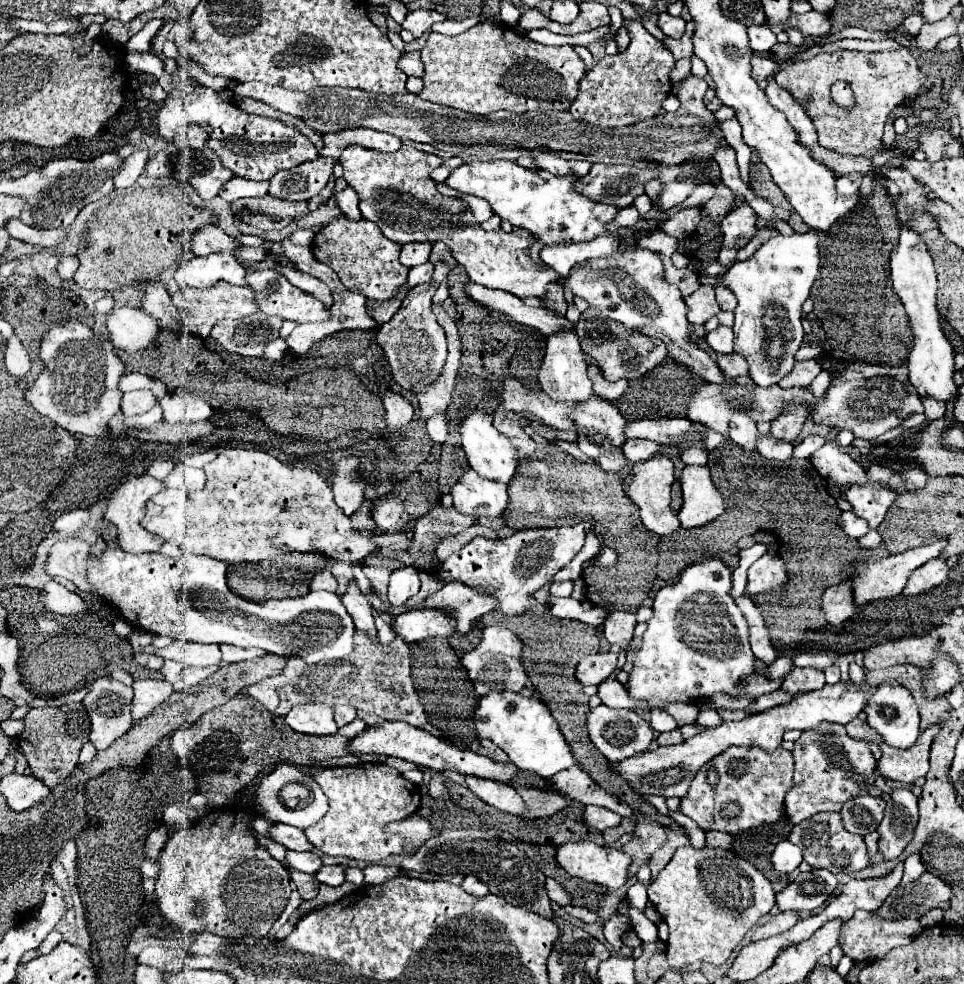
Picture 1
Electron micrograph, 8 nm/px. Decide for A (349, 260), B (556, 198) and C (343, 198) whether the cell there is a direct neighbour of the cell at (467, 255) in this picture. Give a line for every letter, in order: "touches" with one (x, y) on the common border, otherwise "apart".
A: touches (381, 230)
B: touches (526, 230)
C: touches (357, 197)

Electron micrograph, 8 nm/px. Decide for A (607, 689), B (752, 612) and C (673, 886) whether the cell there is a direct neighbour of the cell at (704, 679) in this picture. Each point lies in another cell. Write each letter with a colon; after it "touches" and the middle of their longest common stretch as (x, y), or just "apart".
A: touches (628, 694)
B: touches (747, 627)
C: apart

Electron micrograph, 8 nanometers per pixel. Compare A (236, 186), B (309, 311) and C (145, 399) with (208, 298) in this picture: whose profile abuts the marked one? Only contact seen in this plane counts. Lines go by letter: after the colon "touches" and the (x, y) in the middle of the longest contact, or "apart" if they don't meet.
A: apart
B: touches (254, 296)
C: apart

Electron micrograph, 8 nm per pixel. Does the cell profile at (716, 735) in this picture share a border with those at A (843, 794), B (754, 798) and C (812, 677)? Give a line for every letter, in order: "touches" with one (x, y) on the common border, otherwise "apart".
A: touches (822, 723)
B: touches (721, 753)
C: touches (810, 691)

